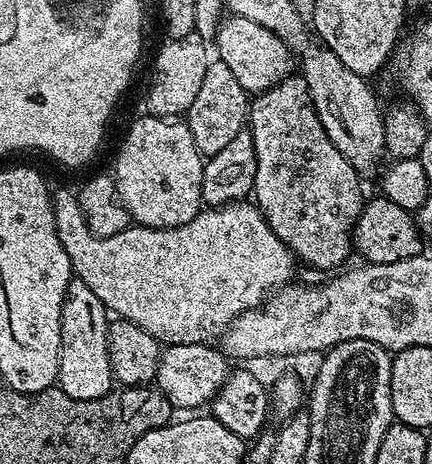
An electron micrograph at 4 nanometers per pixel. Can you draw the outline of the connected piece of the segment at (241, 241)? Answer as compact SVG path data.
M55 191L53 195L53 206L55 209L55 231L59 234L61 245L65 247L65 253L69 253L71 270L74 278L85 281L93 293L102 301L104 307L112 316L119 319L127 319L133 325L145 329L161 345L181 345L182 343L207 343L224 331L228 325L238 315L245 313L249 309L259 306L268 294L274 292L280 285L287 285L292 282L297 260L291 254L291 250L269 229L267 219L260 213L259 208L251 201L240 201L237 203L224 203L221 207L214 209L201 209L196 213L191 221L185 221L180 227L140 227L132 225L127 227L121 233L113 233L109 236L95 235L89 229L87 218L83 216L83 210L79 205L78 194L72 191Z

